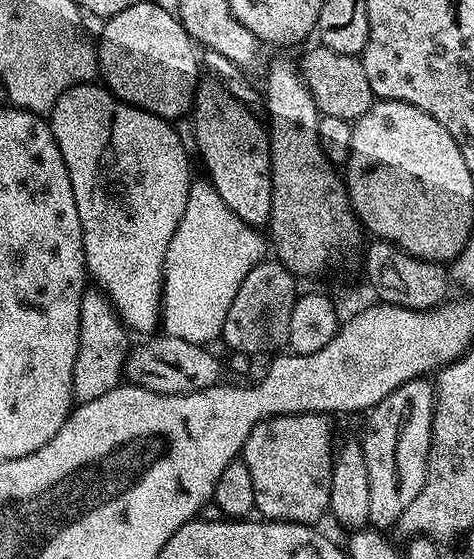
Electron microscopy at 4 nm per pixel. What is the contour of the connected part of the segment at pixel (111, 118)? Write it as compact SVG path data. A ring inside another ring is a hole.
M100 83L75 85L60 96L54 103L50 114L52 134L58 143L58 151L62 151L62 159L66 163L66 171L70 175L70 187L74 187L74 203L78 203L78 219L82 223L82 243L84 244L84 267L89 278L94 280L95 288L104 293L116 308L116 314L128 326L133 334L152 335L157 332L162 321L162 302L164 300L164 260L170 247L170 239L174 239L174 231L178 231L178 223L182 223L182 215L186 211L186 199L192 192L194 174L188 166L188 153L184 150L184 141L176 134L171 120L154 115L145 109L134 107L122 99L118 99L108 88Z

